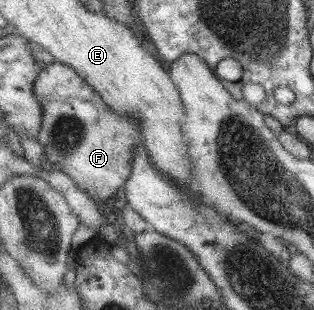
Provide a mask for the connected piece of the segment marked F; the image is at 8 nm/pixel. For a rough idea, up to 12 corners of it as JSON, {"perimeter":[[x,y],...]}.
{"perimeter":[[73,69],[32,90],[44,161],[102,205],[131,172],[138,120]]}

